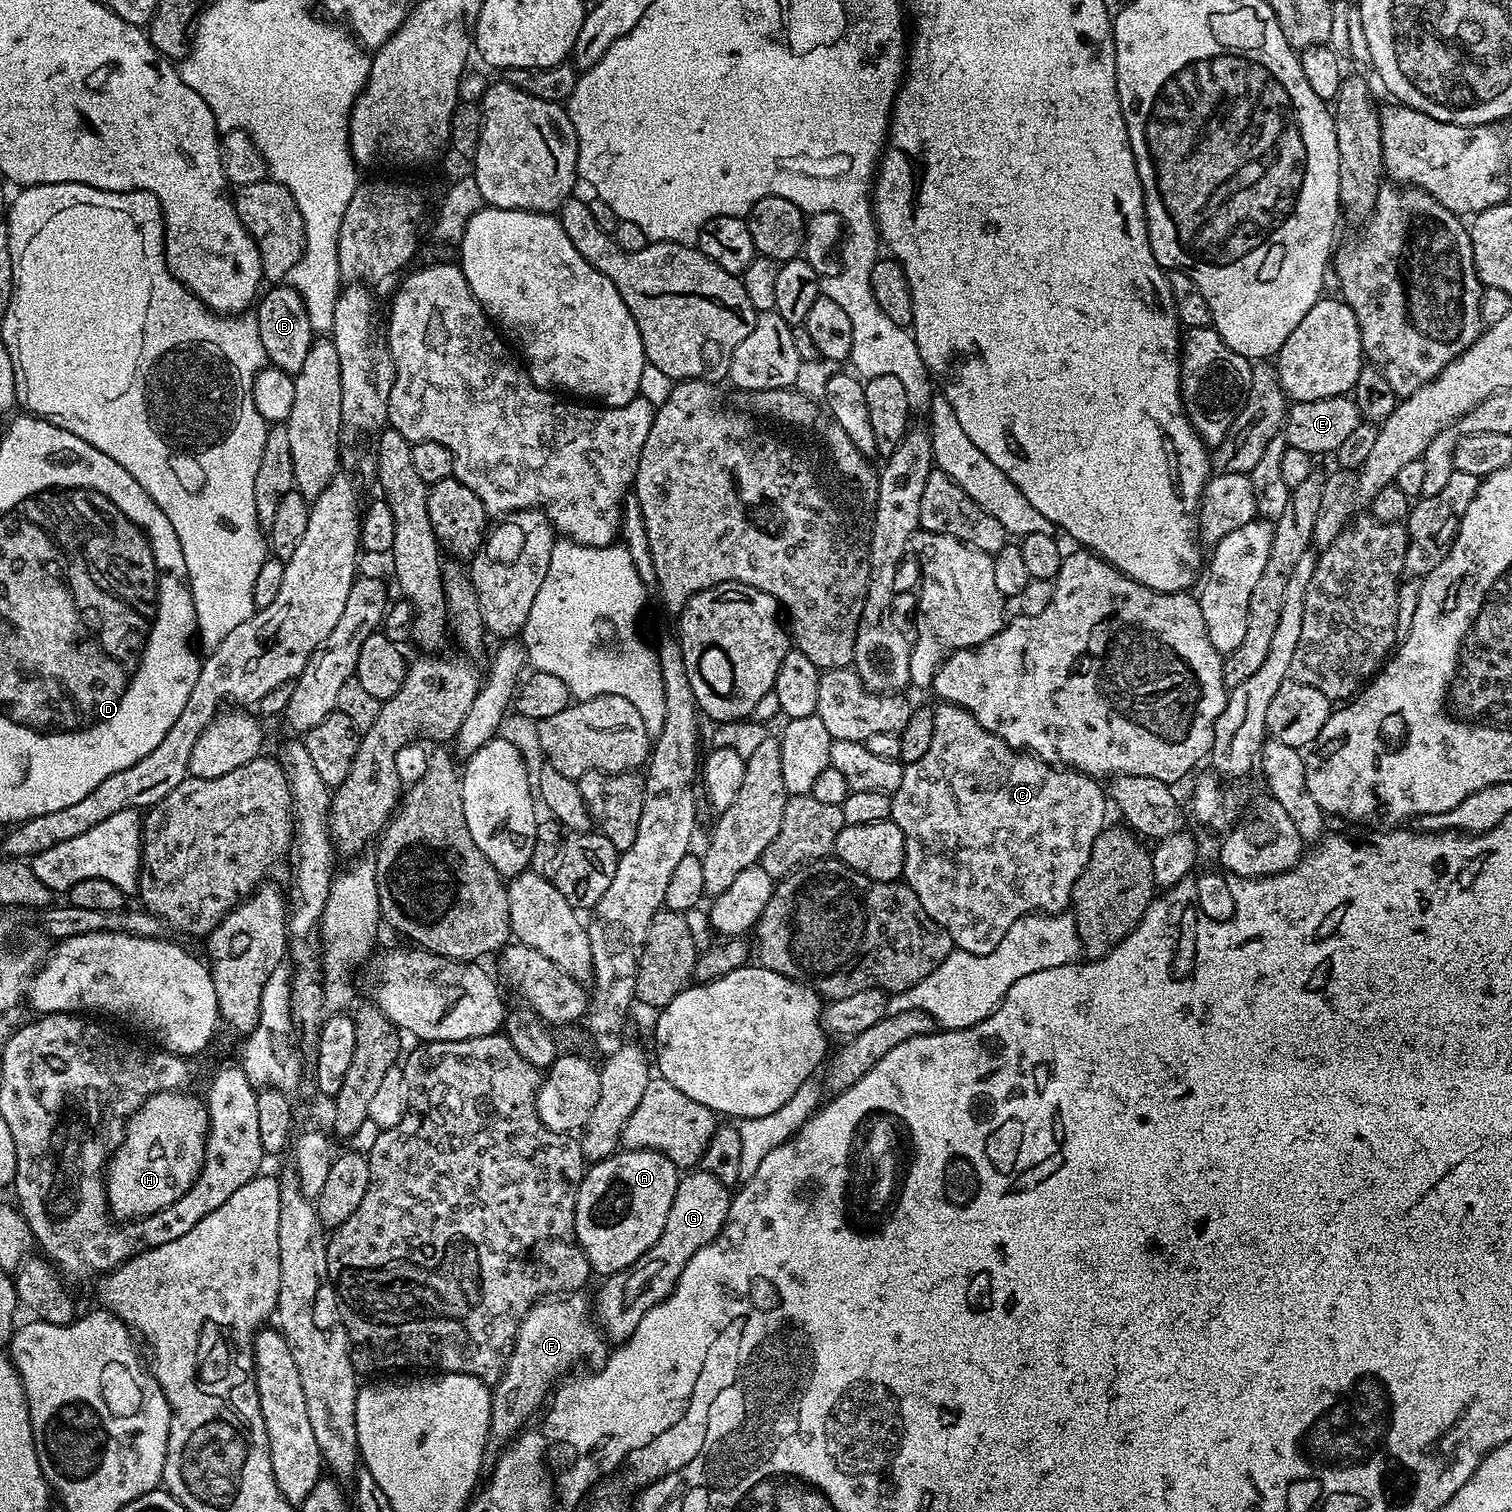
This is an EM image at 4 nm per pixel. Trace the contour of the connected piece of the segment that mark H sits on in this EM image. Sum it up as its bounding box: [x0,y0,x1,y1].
[104,1090,208,1221]

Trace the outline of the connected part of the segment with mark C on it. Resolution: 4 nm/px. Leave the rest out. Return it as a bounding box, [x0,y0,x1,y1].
[890,702,1110,956]

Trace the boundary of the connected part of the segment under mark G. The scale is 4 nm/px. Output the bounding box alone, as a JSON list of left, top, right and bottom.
[594,1170,731,1341]

